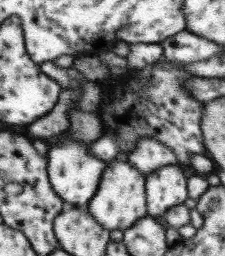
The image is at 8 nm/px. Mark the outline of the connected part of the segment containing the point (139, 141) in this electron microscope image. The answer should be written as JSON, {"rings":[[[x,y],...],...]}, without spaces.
{"rings":[[[151,136],[137,138],[126,159],[143,175],[166,165],[178,164],[173,151]]]}

